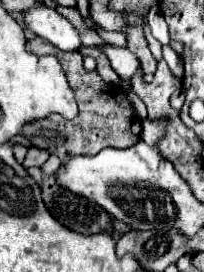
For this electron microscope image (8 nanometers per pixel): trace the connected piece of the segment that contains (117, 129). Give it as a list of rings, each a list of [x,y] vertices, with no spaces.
[[[70,53],[70,55],[76,59],[62,63],[62,67],[70,87],[76,93],[80,115],[72,121],[64,121],[62,117],[52,115],[44,121],[36,121],[36,125],[26,125],[22,129],[22,135],[30,137],[34,147],[48,149],[52,155],[58,155],[62,163],[74,155],[96,155],[106,147],[118,147],[118,149],[132,147],[140,139],[142,125],[140,125],[140,117],[134,113],[130,101],[126,99],[122,87],[104,83],[96,71],[88,73],[84,69],[78,53]]]

